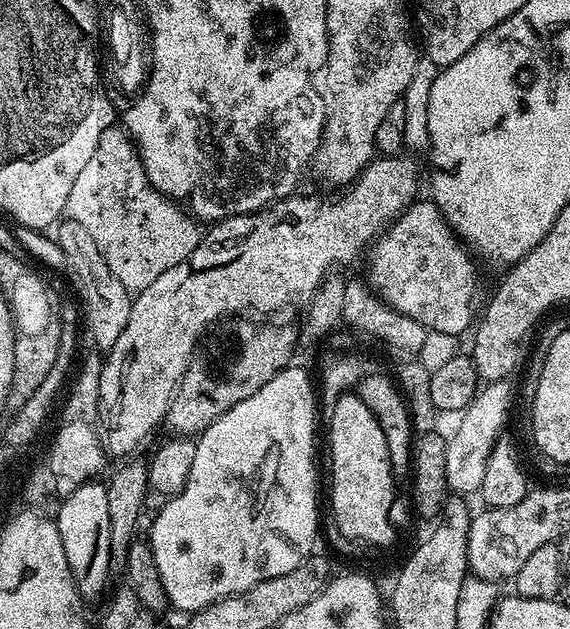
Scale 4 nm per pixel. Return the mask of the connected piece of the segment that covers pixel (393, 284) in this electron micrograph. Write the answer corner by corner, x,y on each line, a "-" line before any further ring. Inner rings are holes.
421,202
410,203
406,211
373,240
363,275
369,288
388,307
419,321
426,332
461,335
470,330
475,319
473,298
477,295
478,264
469,248
449,228
436,203

